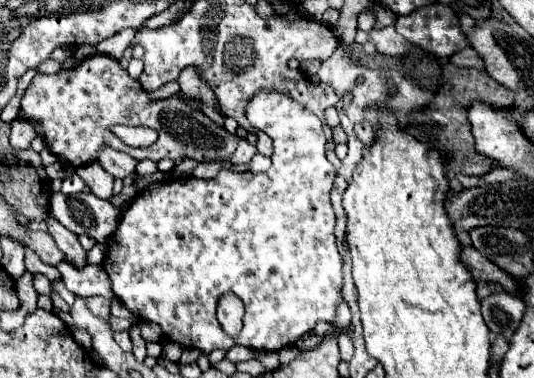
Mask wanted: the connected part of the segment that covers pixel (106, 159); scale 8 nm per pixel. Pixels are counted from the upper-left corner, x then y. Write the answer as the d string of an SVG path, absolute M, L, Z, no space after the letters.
M102 149L102 153L98 153L98 163L114 177L124 179L126 175L134 173L138 159L126 155L126 153L116 153L116 149Z

